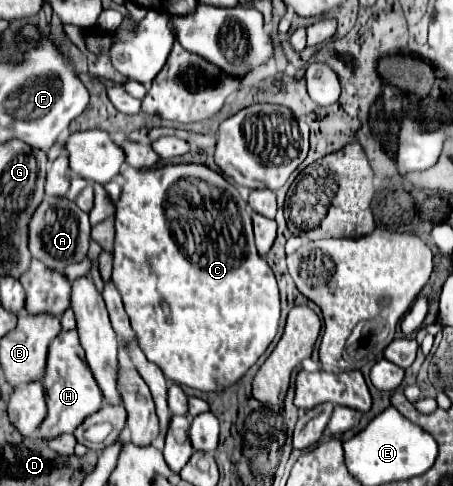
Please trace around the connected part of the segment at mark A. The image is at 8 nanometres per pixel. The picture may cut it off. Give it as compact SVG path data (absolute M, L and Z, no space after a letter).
M46 196L42 200L42 206L34 212L34 218L30 222L30 252L36 260L42 260L52 270L62 272L68 264L82 262L88 254L90 246L90 222L88 214L82 212L74 202L68 198L56 198Z

